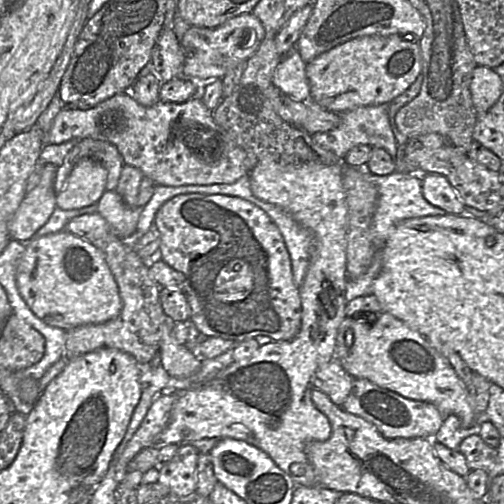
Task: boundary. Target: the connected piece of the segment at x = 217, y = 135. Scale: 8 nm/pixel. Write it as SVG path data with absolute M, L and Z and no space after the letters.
M126 92L114 95L88 110L61 109L50 130L45 134L45 143L61 144L71 139L92 138L109 142L117 147L125 165L138 168L144 175L161 186L232 184L250 172L260 161L247 153L213 118L213 111L194 97L183 103L160 100L150 107L142 106Z

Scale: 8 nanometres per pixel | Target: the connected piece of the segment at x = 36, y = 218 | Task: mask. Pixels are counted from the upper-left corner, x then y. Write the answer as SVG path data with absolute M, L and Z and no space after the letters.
M45 164L39 184L32 191L26 192L19 208L8 222L8 231L12 240L30 241L52 215L56 208L57 168L54 164Z

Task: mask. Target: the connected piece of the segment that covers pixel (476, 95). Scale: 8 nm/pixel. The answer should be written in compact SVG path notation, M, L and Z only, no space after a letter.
M477 65L472 74L470 91L477 115L480 115L497 102L503 91L503 83L492 68Z

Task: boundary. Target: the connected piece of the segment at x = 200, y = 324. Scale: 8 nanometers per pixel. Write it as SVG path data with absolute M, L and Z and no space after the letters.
M184 194L165 202L157 211L154 225L160 232L162 261L185 276L185 295L191 309L191 321L199 333L207 338L217 337L235 343L255 339L258 336L269 337L275 341L293 339L301 326L301 298L299 287L293 280L291 259L283 236L272 219L258 206L247 200L227 195Z

